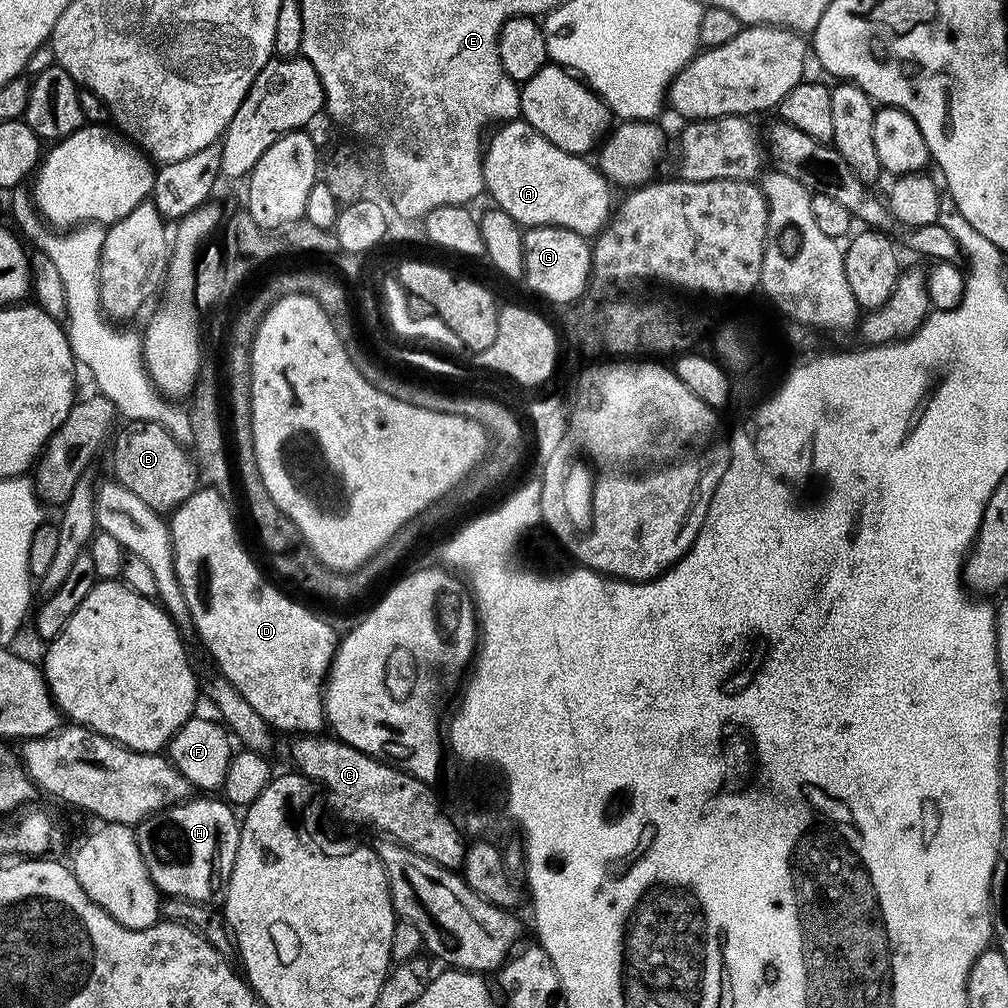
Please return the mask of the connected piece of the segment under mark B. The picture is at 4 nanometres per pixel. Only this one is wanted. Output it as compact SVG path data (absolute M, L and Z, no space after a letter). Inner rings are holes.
M133 419L131 423L121 432L119 429L111 441L111 475L117 484L138 494L146 506L161 514L171 513L198 491L198 473L193 453L183 448L171 432L152 420Z

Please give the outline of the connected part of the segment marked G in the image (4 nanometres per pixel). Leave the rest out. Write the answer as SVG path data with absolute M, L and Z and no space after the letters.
M538 226L524 232L523 283L528 283L552 304L575 305L587 290L591 278L592 247L585 237L569 228Z

